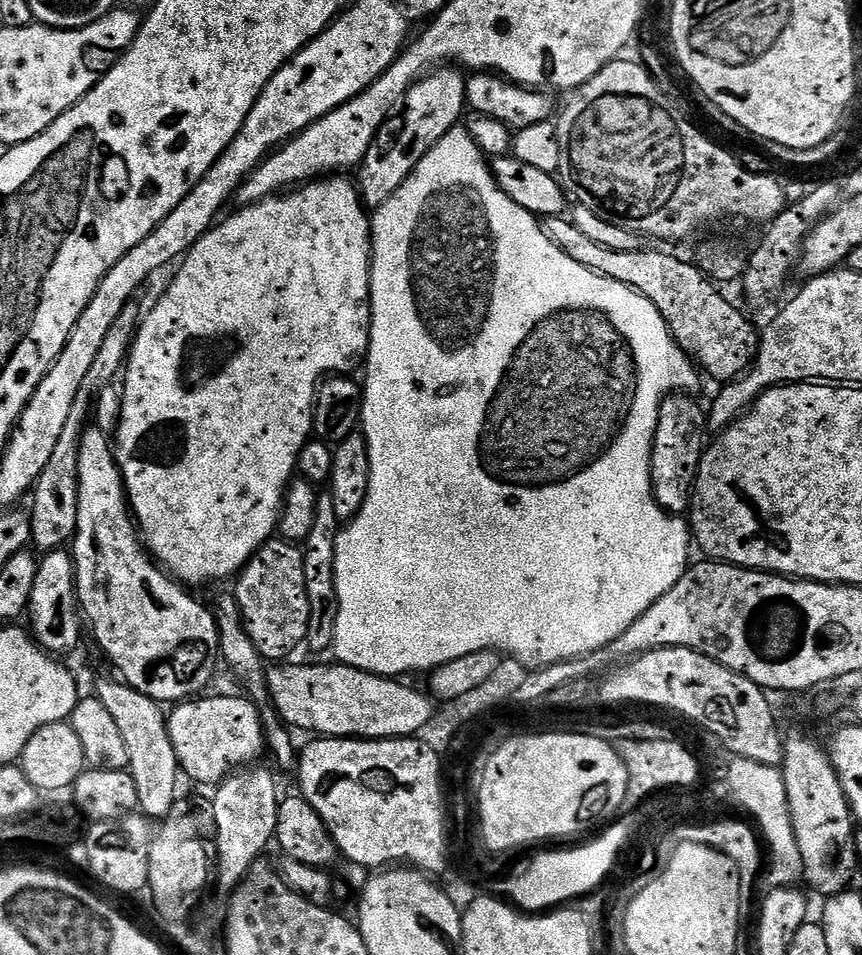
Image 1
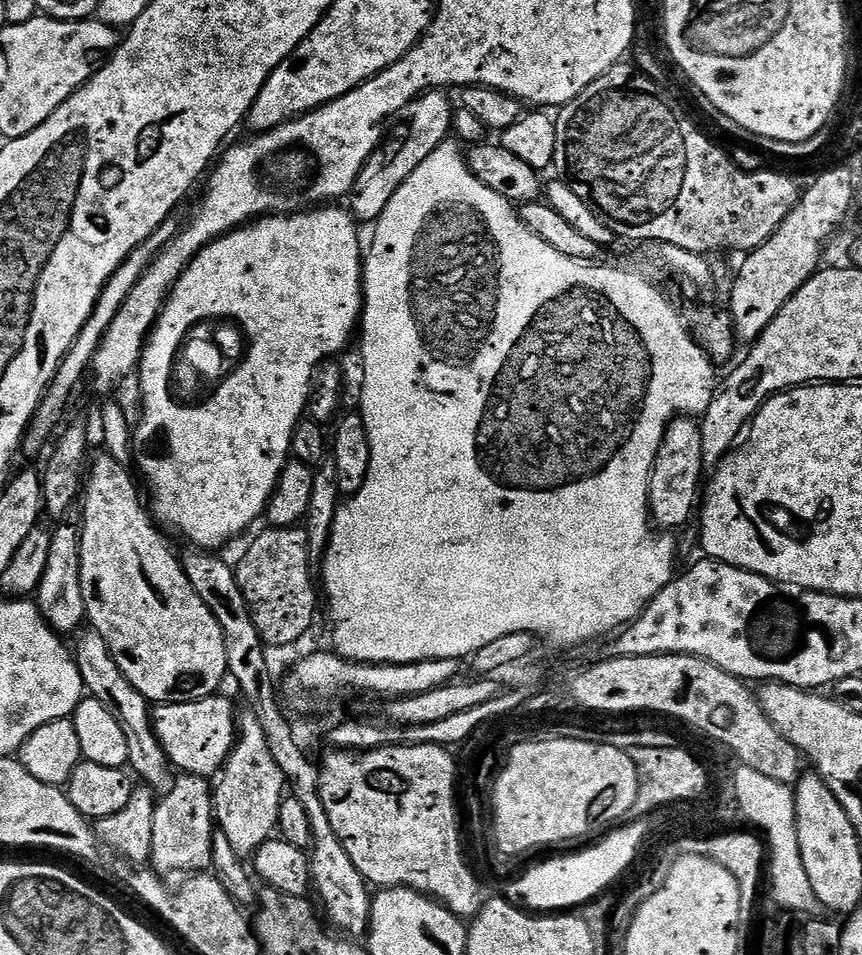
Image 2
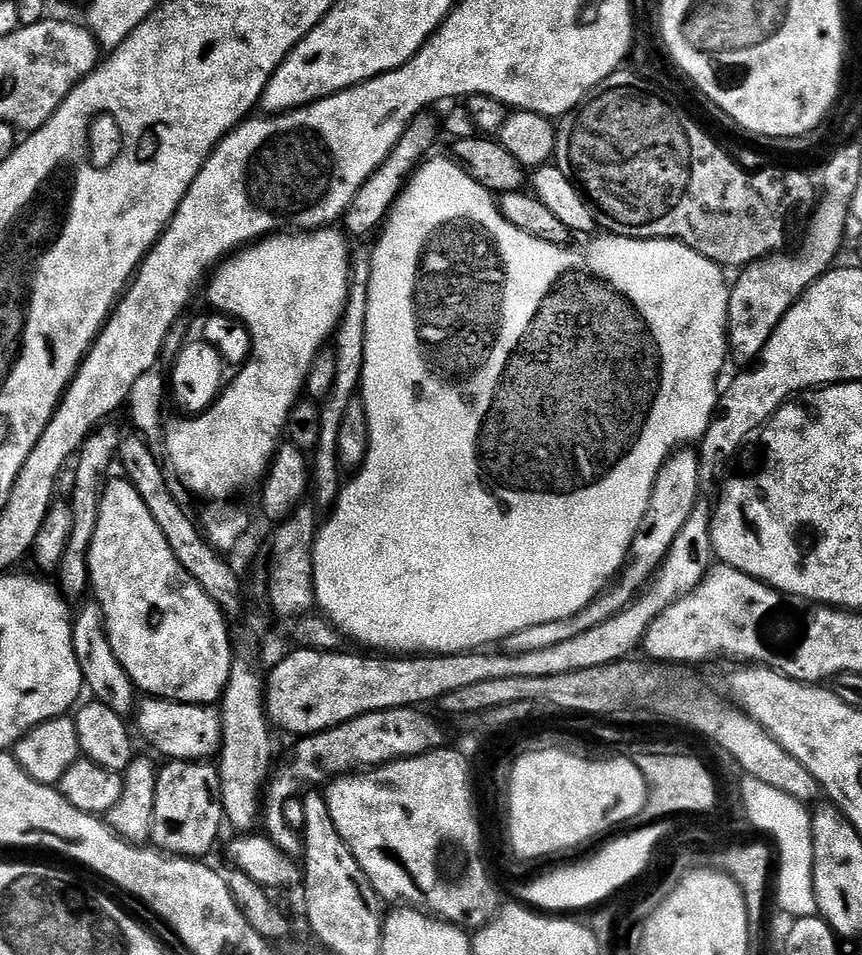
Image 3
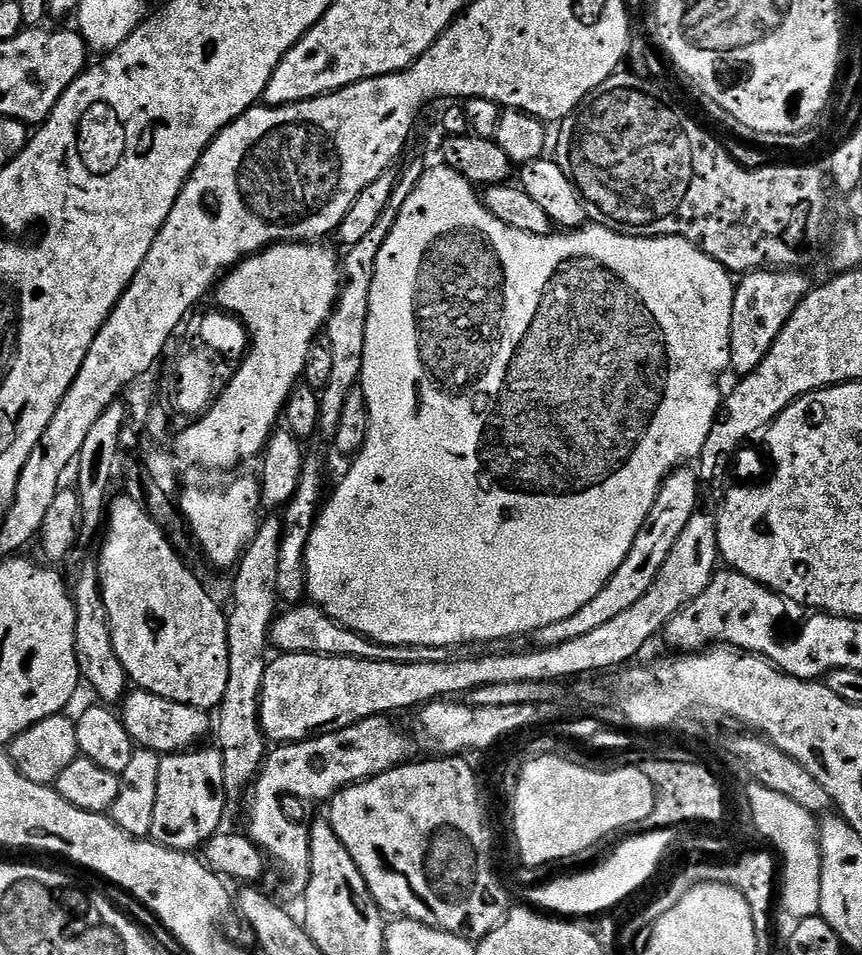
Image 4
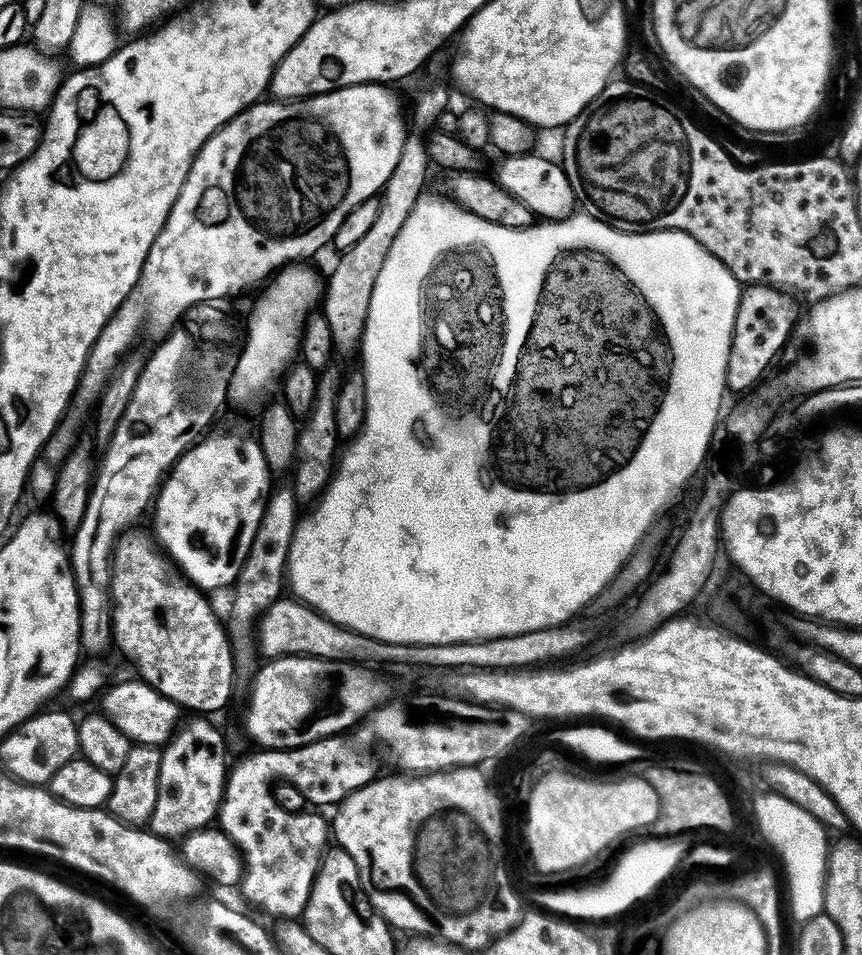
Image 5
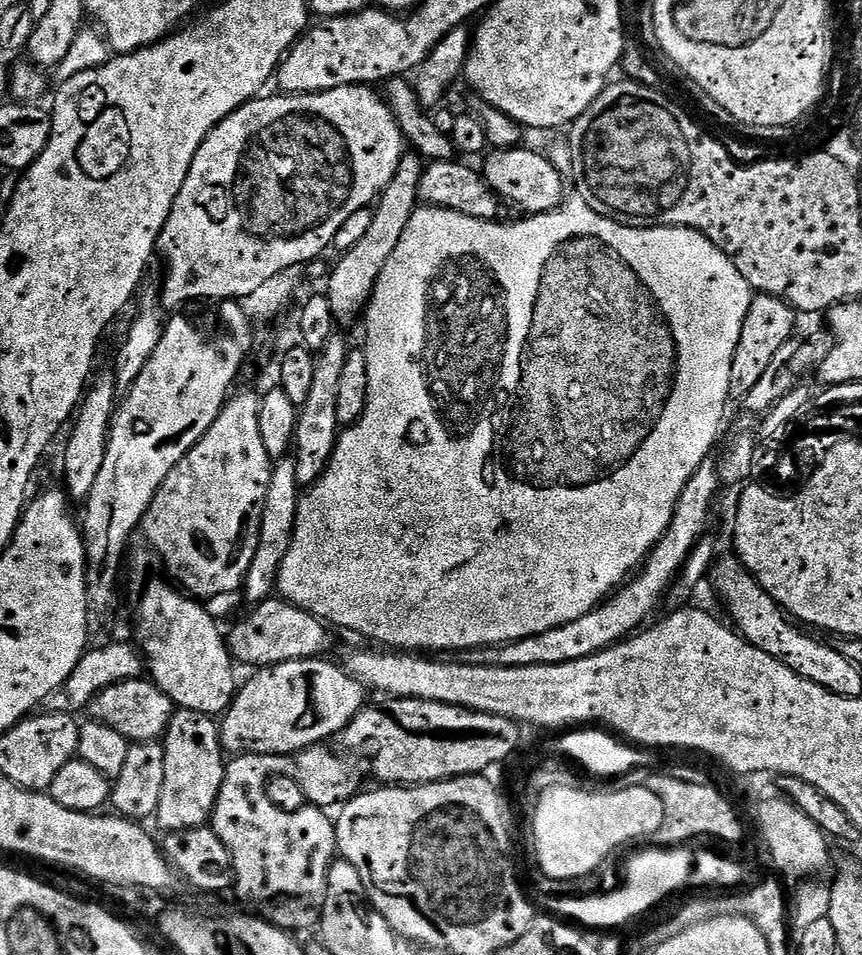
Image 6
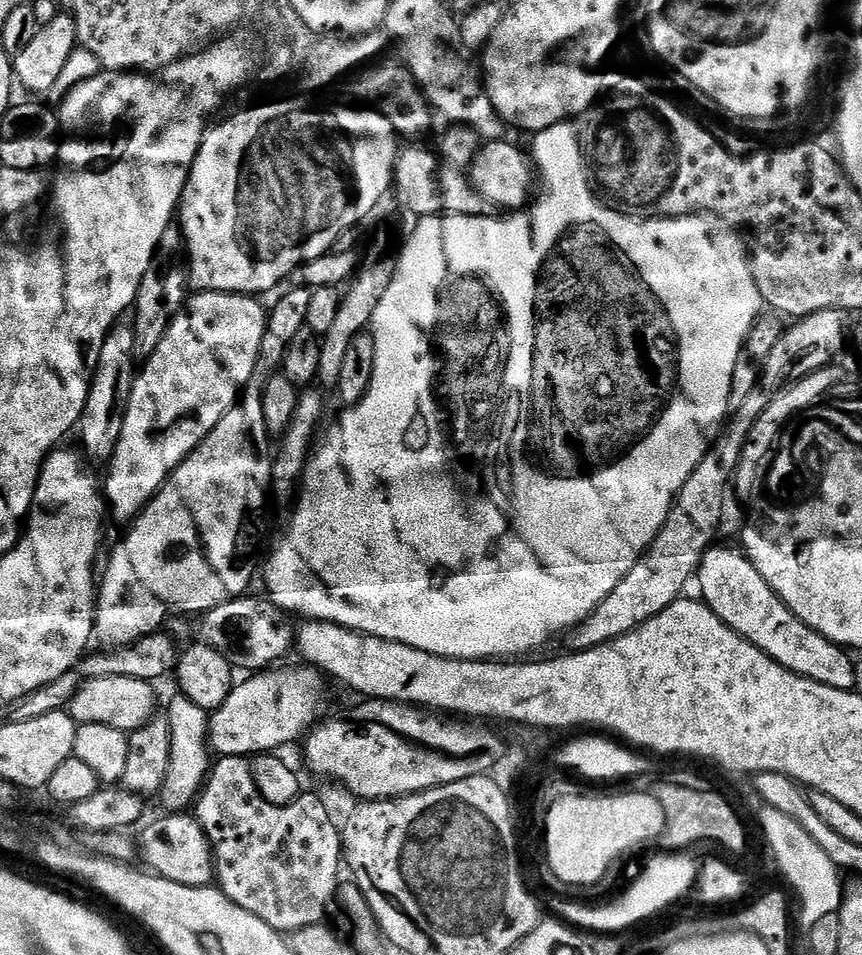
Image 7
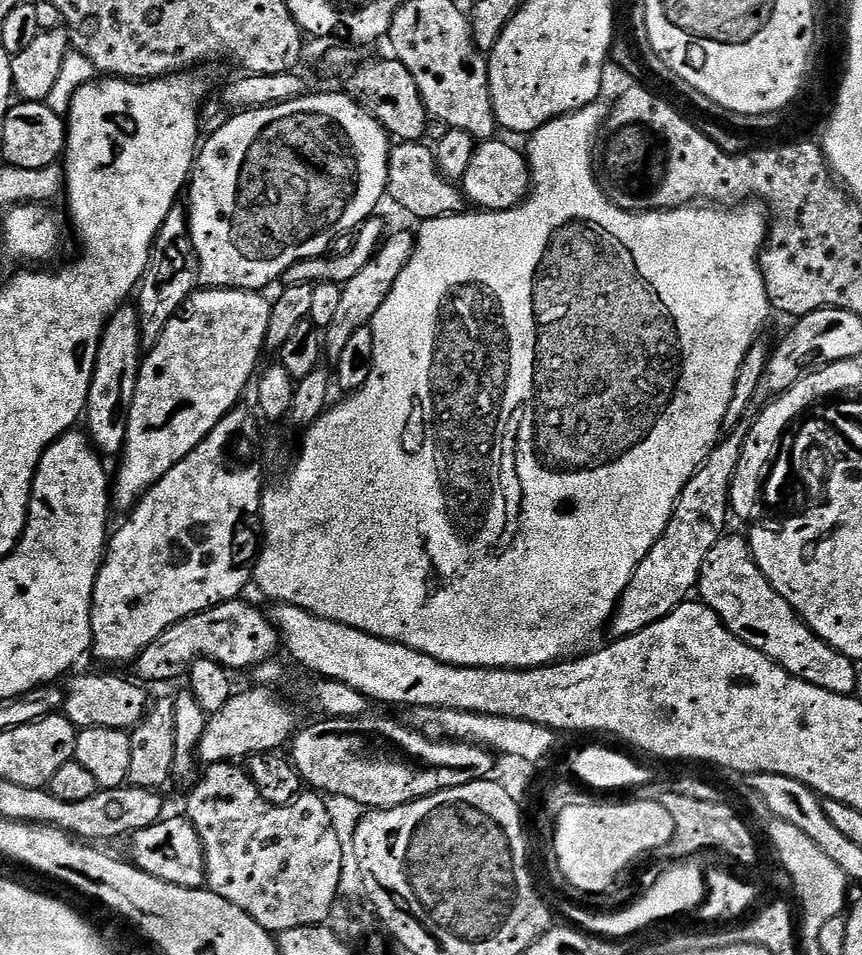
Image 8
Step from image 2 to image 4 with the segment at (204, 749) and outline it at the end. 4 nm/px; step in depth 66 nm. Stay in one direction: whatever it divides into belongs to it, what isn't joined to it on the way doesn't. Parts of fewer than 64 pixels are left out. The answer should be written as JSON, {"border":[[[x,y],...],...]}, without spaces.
{"border":[[[141,690],[129,691],[123,697],[122,703],[124,703],[122,719],[133,741],[139,747],[149,748],[154,753],[171,754],[191,749],[199,745],[201,743],[199,740],[208,732],[209,713],[203,708],[163,700],[154,693]]]}

